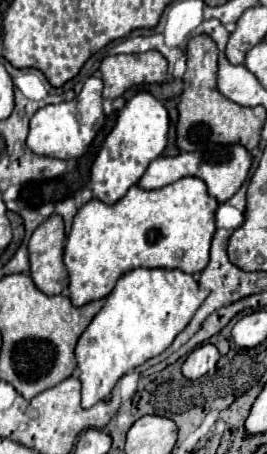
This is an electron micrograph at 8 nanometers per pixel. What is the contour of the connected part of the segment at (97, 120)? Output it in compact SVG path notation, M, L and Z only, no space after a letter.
M90 76L84 82L82 92L74 100L40 108L30 120L30 132L28 132L28 138L26 138L26 146L34 154L54 156L54 158L60 158L60 160L80 158L84 154L84 150L88 148L88 144L94 140L96 132L104 124L103 88L104 84L100 78Z

